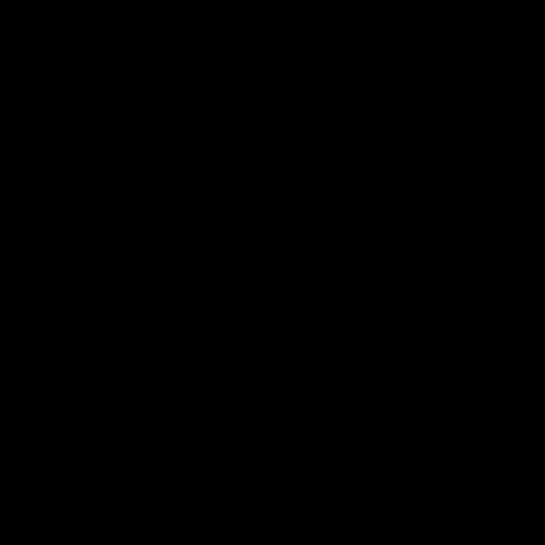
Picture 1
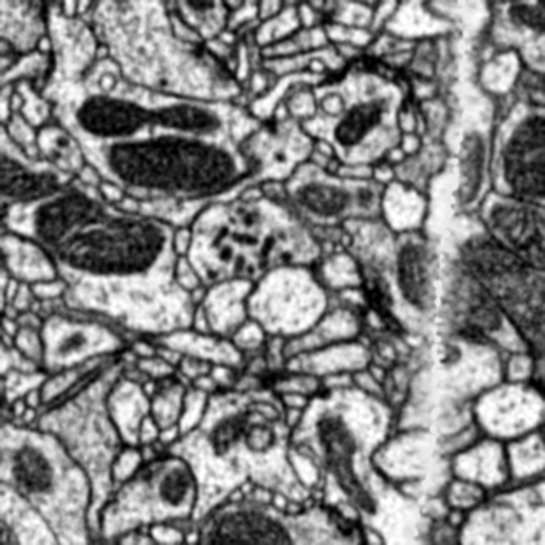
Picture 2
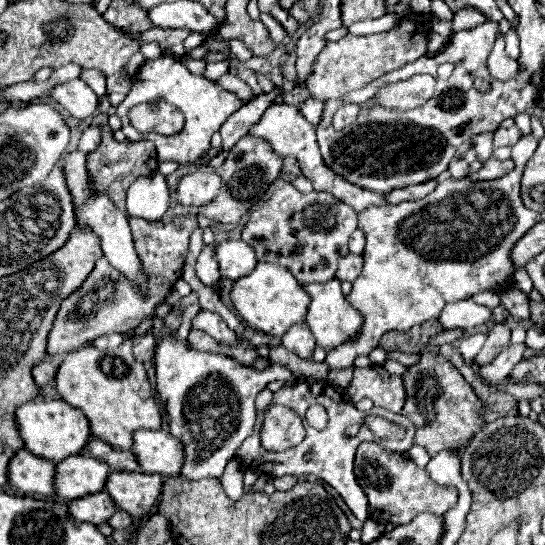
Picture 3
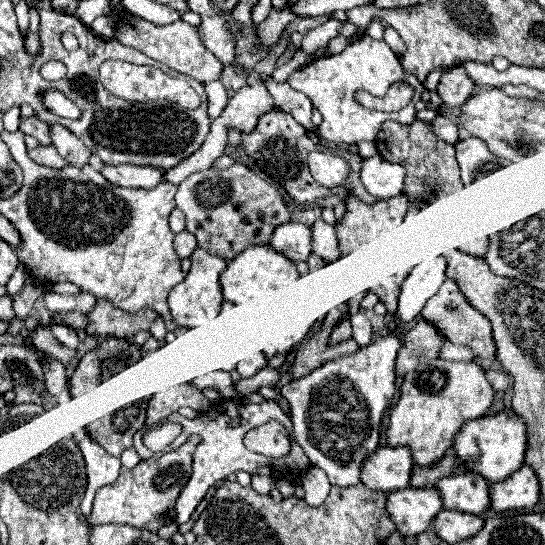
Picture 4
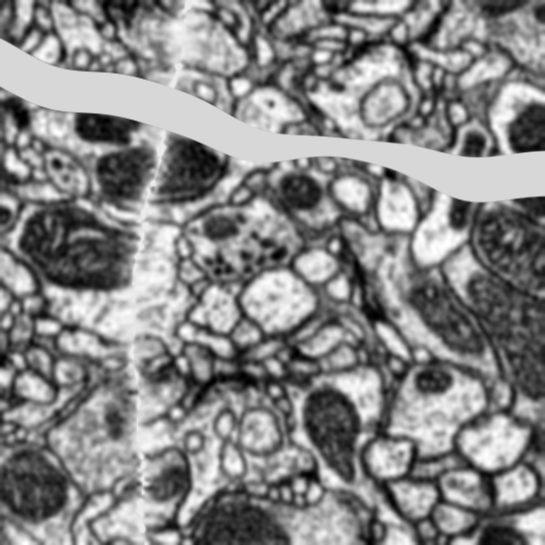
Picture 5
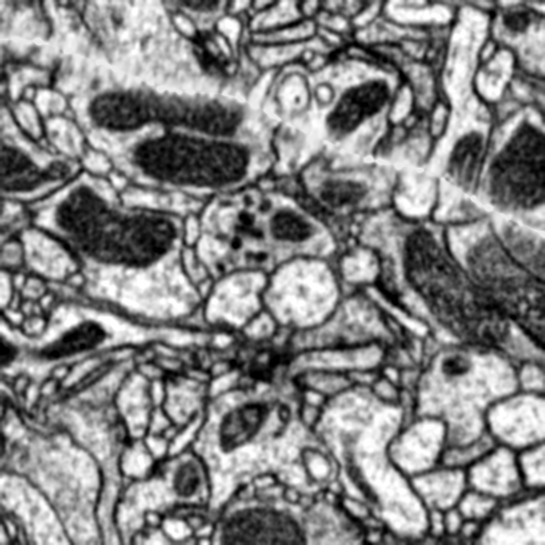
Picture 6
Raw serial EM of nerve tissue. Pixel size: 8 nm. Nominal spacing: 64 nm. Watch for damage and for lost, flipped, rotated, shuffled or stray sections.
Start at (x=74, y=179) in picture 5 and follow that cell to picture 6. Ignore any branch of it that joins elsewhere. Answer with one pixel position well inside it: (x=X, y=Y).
(x=64, y=134)

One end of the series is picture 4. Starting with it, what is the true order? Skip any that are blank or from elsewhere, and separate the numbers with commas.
4, 3, 5, 2, 6

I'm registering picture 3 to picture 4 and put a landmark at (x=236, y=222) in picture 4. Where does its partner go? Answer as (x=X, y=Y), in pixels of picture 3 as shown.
(x=295, y=245)

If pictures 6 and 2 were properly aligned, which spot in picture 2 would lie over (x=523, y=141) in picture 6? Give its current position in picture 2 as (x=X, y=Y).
(x=533, y=135)

